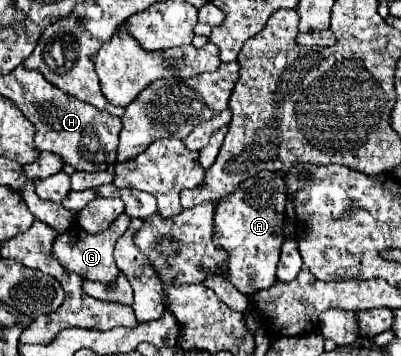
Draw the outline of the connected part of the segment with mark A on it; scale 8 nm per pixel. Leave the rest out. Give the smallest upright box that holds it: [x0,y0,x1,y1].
[215,171,285,295]

